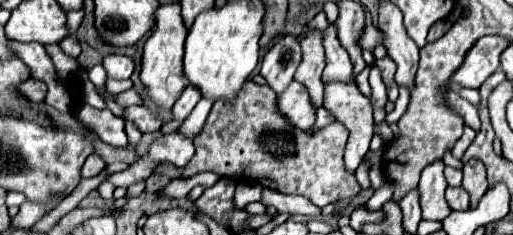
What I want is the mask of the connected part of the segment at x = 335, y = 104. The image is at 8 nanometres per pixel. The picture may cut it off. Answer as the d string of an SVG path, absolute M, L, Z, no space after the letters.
M328 84L324 92L324 106L348 128L349 138L345 147L346 169L354 173L370 148L374 134L370 100L356 90L354 84Z

